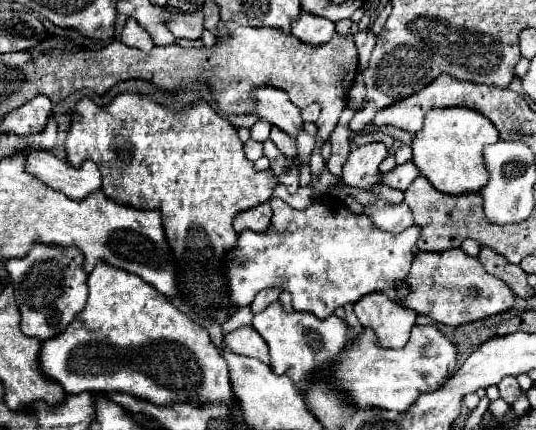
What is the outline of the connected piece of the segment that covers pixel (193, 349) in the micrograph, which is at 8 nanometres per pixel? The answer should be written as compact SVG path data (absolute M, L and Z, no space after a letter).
M99 262L89 274L87 306L63 334L43 342L43 348L39 350L39 368L47 380L61 384L67 394L81 394L85 390L135 392L135 396L147 396L147 400L155 400L155 404L171 404L171 400L191 404L231 400L227 364L221 358L221 350L211 344L209 334L191 322L187 314L177 310L151 284L103 262Z

